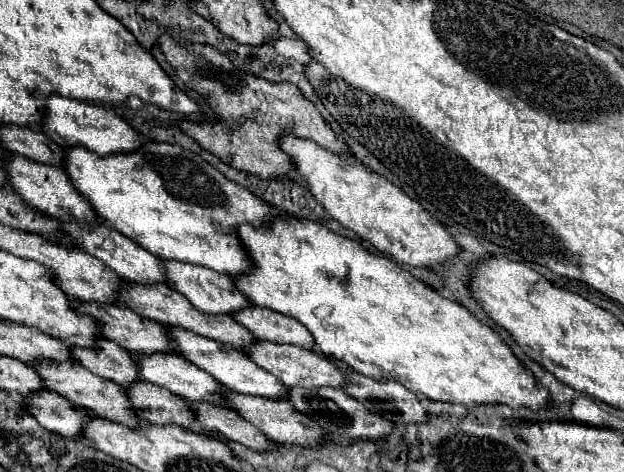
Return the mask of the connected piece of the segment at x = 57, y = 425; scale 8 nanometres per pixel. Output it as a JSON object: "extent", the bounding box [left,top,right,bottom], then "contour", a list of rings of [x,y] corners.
{"extent":[25,392,87,438],"contour":[[[35,392],[35,396],[25,398],[25,410],[47,430],[65,436],[79,438],[87,412],[81,406],[61,398],[55,392]]]}

